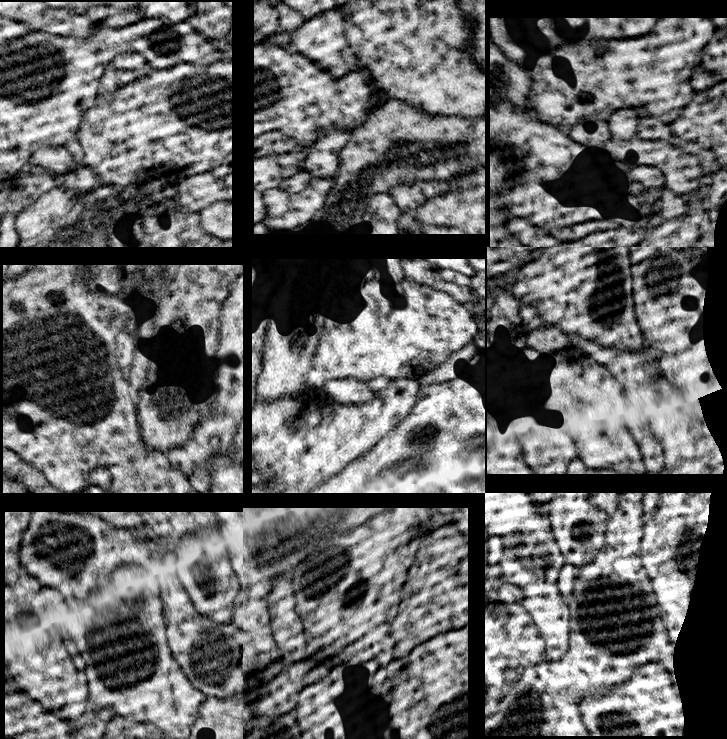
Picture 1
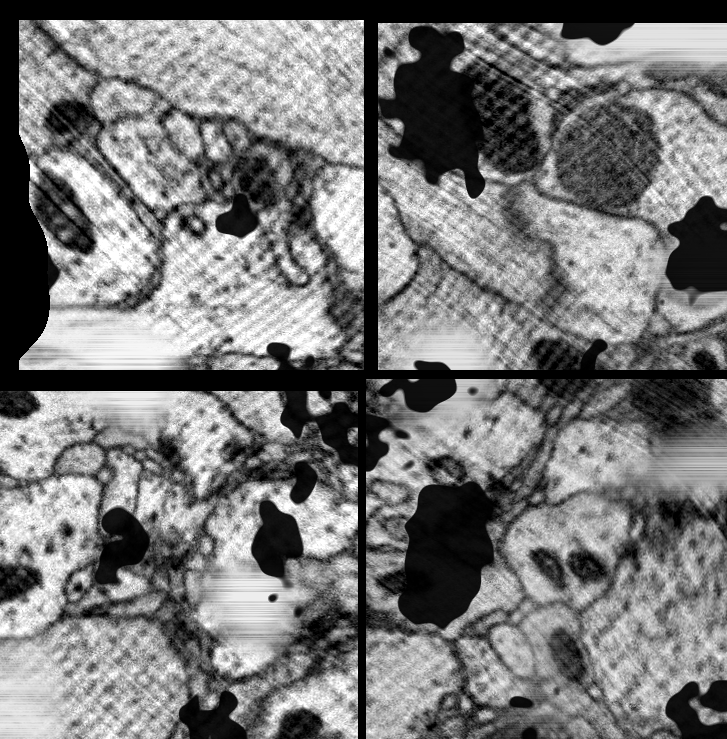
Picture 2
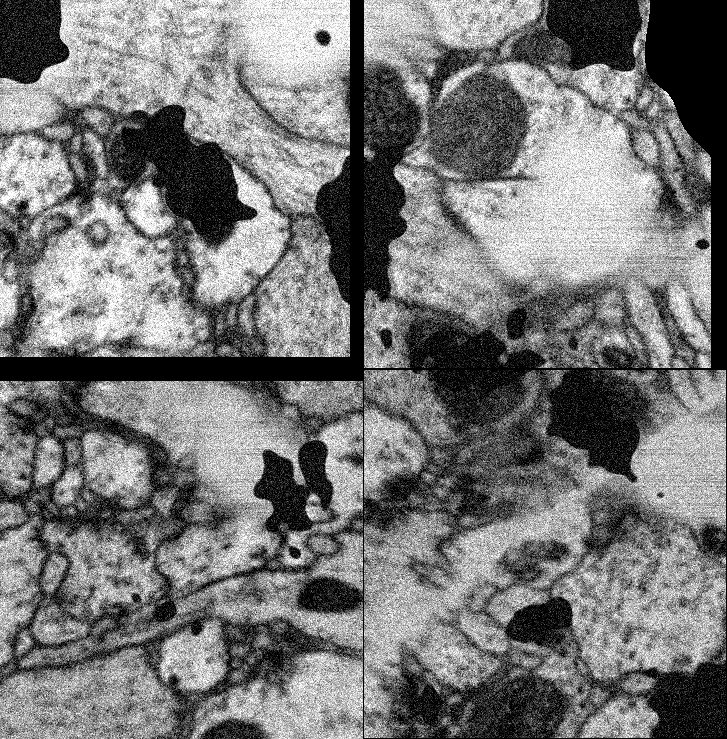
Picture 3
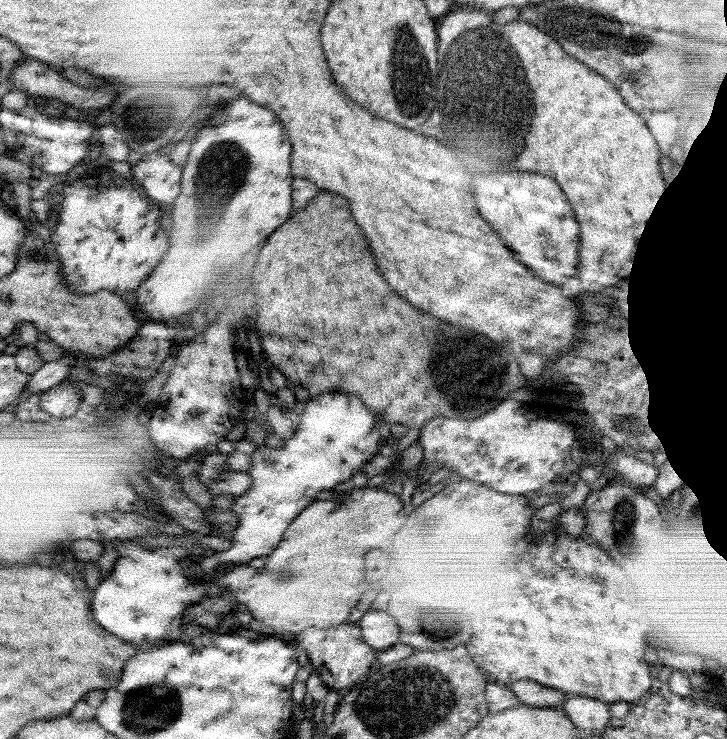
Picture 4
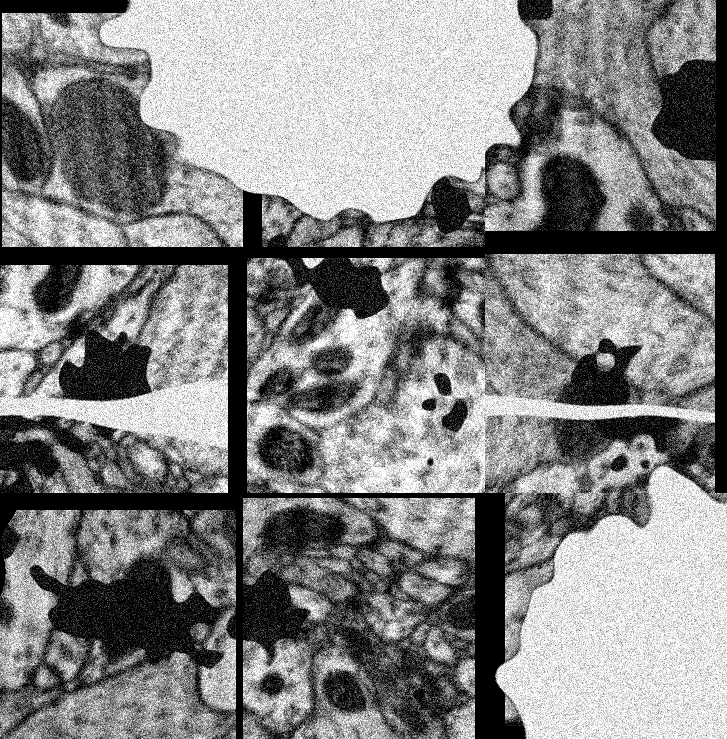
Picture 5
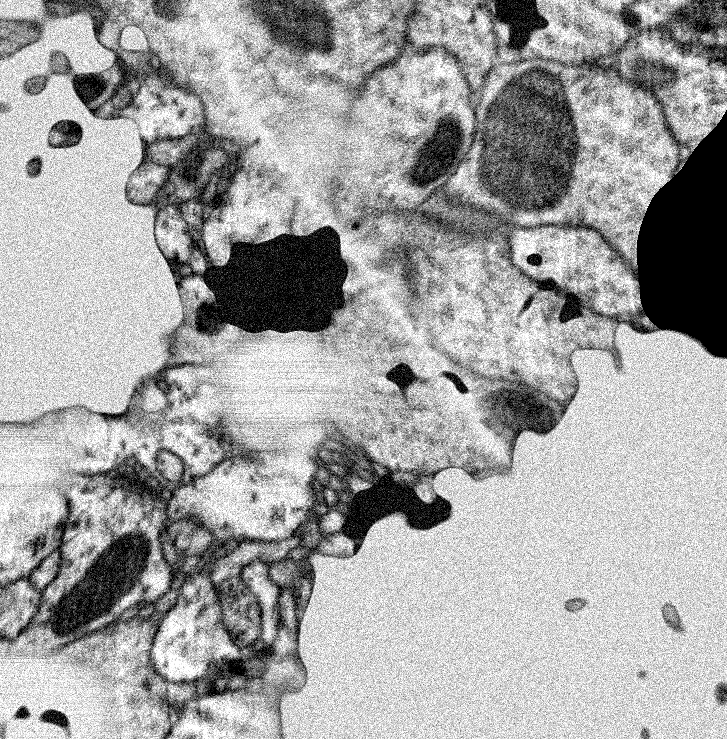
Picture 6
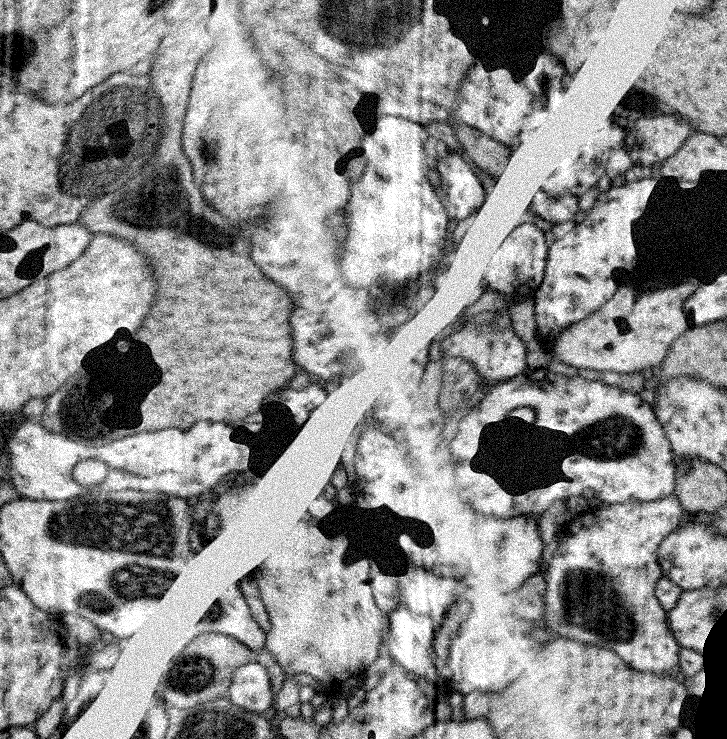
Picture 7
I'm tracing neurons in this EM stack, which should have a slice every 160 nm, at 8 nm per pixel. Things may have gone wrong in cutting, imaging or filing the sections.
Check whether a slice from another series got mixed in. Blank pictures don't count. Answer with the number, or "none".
1

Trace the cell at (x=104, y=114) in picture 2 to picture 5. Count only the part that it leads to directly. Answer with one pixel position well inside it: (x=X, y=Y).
(x=429, y=592)

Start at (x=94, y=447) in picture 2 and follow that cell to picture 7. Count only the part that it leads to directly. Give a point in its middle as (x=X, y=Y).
(x=702, y=487)

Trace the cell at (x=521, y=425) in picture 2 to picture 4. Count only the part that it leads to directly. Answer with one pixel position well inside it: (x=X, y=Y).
(x=336, y=441)

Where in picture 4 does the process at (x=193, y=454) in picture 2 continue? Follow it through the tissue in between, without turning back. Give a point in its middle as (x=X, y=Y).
(x=61, y=401)

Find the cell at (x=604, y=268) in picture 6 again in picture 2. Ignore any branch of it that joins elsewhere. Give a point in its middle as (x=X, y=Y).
(x=609, y=270)

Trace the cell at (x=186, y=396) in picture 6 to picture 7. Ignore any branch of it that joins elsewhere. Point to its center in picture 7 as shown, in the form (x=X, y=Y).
(x=590, y=435)

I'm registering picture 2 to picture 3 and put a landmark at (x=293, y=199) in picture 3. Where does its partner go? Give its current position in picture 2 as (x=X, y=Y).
(x=427, y=231)

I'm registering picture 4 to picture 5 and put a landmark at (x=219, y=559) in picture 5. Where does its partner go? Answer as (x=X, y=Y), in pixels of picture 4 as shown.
(x=131, y=498)

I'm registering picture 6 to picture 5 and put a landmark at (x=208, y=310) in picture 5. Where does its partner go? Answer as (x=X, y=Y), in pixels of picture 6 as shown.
(x=370, y=356)

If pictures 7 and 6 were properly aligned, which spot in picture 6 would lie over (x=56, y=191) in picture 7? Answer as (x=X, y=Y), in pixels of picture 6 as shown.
(x=567, y=193)

